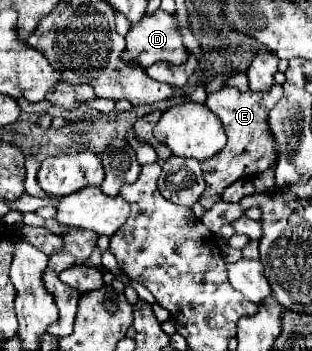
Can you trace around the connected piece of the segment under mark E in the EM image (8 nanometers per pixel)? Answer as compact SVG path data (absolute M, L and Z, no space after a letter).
M274 84L270 92L240 92L238 88L224 86L206 98L206 106L222 120L228 144L218 156L212 156L210 160L202 162L202 172L206 180L206 190L200 196L200 204L208 210L212 208L214 202L218 202L222 196L222 190L228 188L232 182L242 180L242 178L254 178L268 168L276 166L276 144L274 138L266 126L266 116L270 108L282 98L282 86Z

